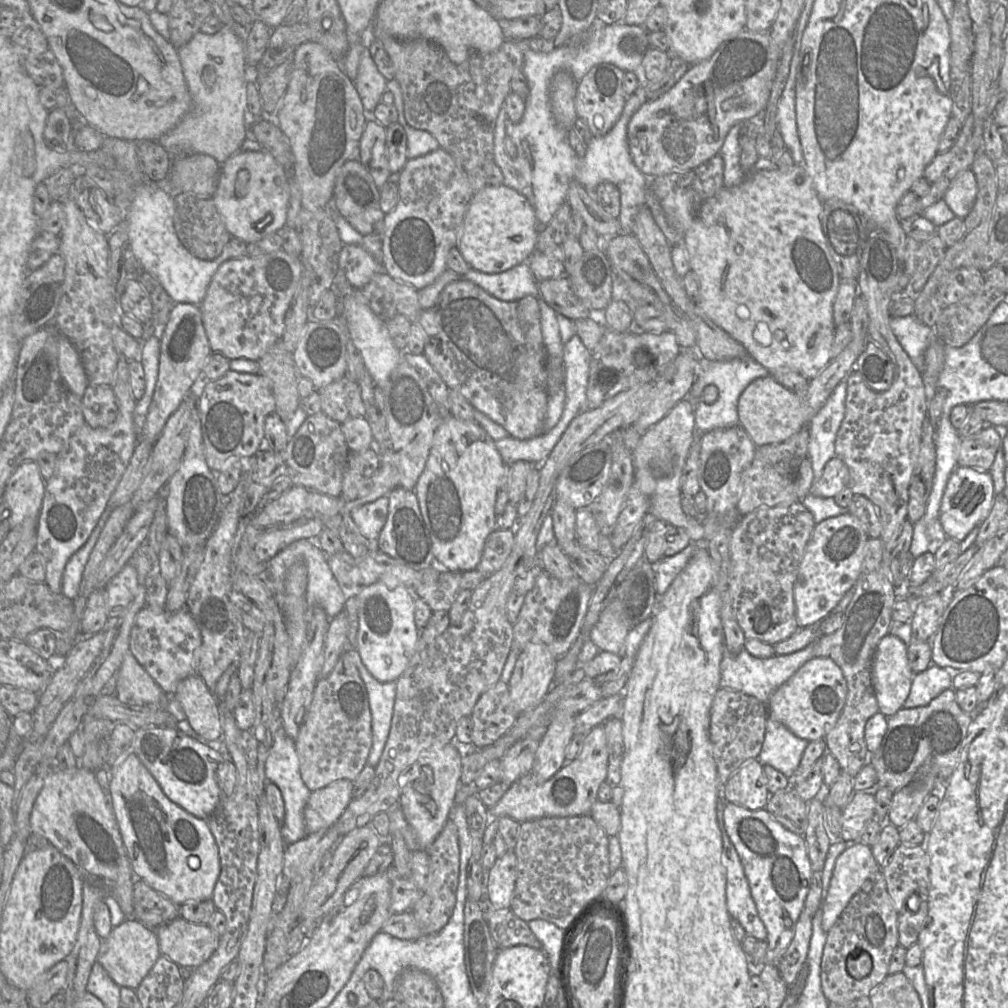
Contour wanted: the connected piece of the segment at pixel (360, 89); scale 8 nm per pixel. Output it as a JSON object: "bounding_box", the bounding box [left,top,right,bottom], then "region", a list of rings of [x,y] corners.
{"bounding_box":[353,47,387,112],"region":[[[368,47],[363,49],[357,76],[353,82],[363,108],[372,112],[381,102],[381,96],[386,91],[387,80],[378,71]]]}

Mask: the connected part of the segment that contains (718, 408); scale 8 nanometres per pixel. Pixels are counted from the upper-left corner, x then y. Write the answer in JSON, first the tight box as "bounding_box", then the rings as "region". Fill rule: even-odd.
{"bounding_box":[688,357,770,434],"region":[[[750,357],[735,358],[725,361],[699,359],[698,371],[693,386],[688,394],[695,401],[694,414],[697,430],[704,434],[714,429],[730,428],[739,424],[738,400],[745,388],[754,380],[770,375],[768,370]],[[714,385],[718,389],[718,398],[713,404],[699,400],[706,386]]]}

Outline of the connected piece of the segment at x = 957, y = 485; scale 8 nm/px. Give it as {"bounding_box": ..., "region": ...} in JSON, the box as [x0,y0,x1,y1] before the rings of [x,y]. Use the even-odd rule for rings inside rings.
{"bounding_box":[939,466,995,541],"region":[[[957,466],[946,484],[942,497],[939,520],[947,537],[962,541],[971,530],[988,517],[995,498],[993,479],[989,471]]]}

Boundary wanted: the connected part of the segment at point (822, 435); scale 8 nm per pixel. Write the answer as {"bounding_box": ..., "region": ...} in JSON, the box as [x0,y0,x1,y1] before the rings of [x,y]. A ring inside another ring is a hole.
{"bounding_box":[808,380,847,481],"region":[[[842,380],[833,390],[823,407],[811,419],[809,426],[808,454],[814,481],[823,473],[825,465],[835,454],[837,432],[845,417],[847,382]]]}

